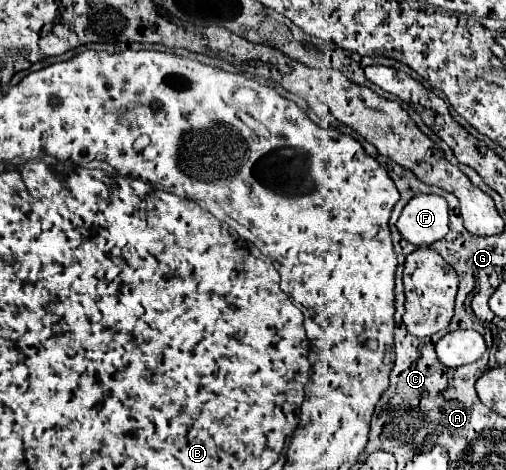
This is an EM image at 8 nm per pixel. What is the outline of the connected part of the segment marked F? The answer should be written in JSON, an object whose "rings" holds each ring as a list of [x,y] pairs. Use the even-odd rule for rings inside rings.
{"rings":[[[414,195],[398,219],[398,231],[412,245],[430,247],[448,233],[448,203],[440,195]]]}

